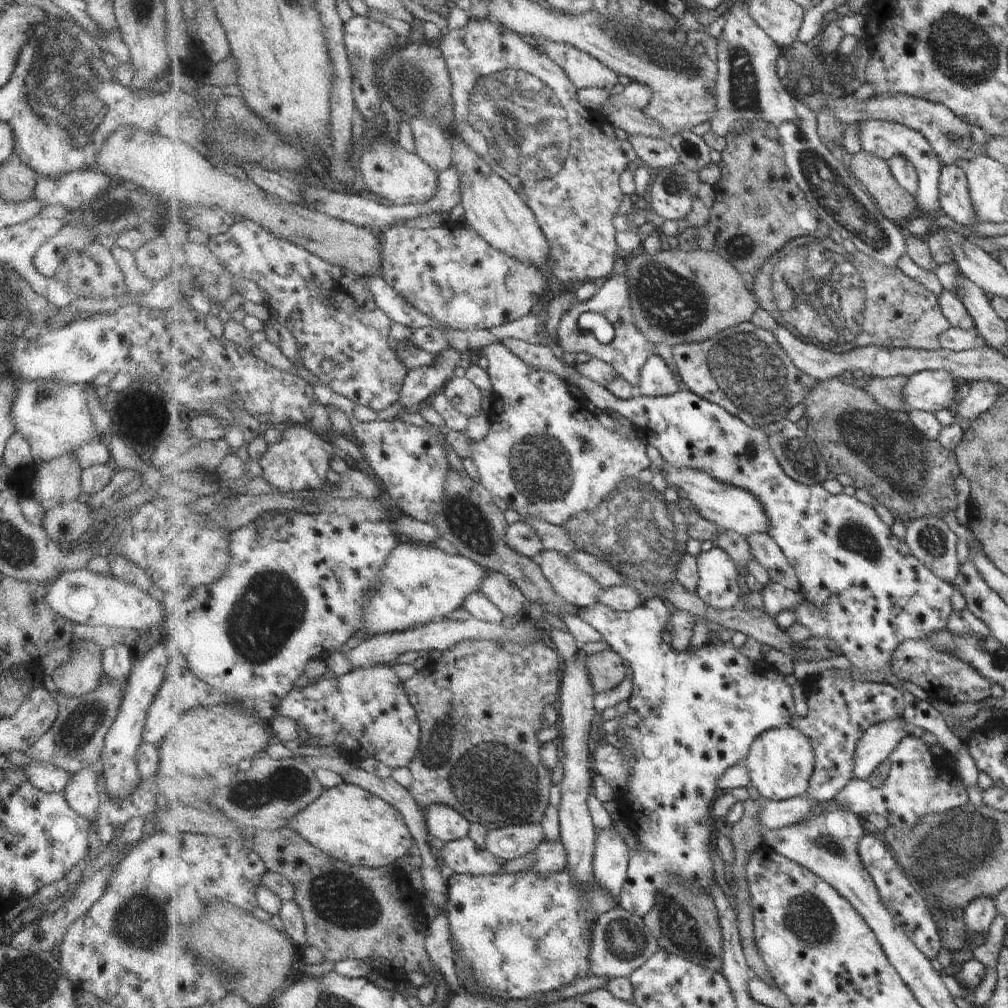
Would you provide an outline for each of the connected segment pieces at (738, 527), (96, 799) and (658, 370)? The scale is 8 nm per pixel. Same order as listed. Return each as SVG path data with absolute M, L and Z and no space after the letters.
M664 464L661 472L667 483L677 488L679 498L691 500L702 518L721 526L724 531L737 532L745 538L753 536L753 534L769 534L772 521L765 512L765 506L761 504L761 500L757 500L757 496L753 496L751 492L746 492L743 488L738 488L733 484L725 484L724 481L709 476L707 472L691 468L679 469Z
M98 765L85 766L81 771L71 774L67 786L61 793L64 796L65 803L81 818L88 823L95 822L97 806L103 798L97 792L97 773Z
M652 355L643 370L637 386L642 396L663 397L681 393L682 378L661 356Z

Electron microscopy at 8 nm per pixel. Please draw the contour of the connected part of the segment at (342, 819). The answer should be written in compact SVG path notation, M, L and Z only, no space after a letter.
M347 782L335 788L324 788L313 804L291 818L288 828L329 856L367 868L391 866L415 845L399 809L378 795Z

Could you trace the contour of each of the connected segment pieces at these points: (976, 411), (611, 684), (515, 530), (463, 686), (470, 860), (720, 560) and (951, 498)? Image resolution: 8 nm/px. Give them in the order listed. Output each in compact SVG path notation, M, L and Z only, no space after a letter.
M983 381L968 382L967 395L957 404L957 416L960 420L973 421L977 419L989 406L993 406L993 400L997 400L999 388L997 384Z
M612 649L589 655L587 668L591 676L591 684L596 693L617 688L627 678L624 658Z
M520 520L507 524L505 540L509 548L513 548L517 554L527 558L538 559L546 551L544 541L537 534L537 530Z
M467 640L461 642L442 654L435 662L429 661L426 667L417 671L409 680L404 682L405 691L409 700L417 710L418 720L421 726L420 751L417 752L414 762L409 766L413 777L413 783L408 788L415 796L417 806L423 810L433 808L435 804L445 804L455 808L469 823L479 823L488 831L509 826L523 826L523 824L540 824L545 818L545 812L549 808L549 794L554 785L554 768L546 768L539 758L542 742L537 739L537 732L544 728L543 710L549 702L559 701L559 658L557 651L550 642L535 642L535 644L497 644L496 641Z
M463 838L447 843L441 850L436 852L443 858L443 862L454 874L473 874L473 875L491 875L505 872L507 863L497 864L496 856L493 856L489 850L479 848L471 838Z
M720 547L700 552L696 557L700 576L697 595L715 610L740 606L739 572L732 557Z
M839 377L817 380L816 387L805 398L804 405L805 408L809 406L809 417L805 417L808 422L806 432L818 445L823 460L827 462L830 476L851 476L856 481L855 488L866 489L874 500L890 511L894 520L901 520L905 527L923 516L943 518L948 510L955 513L959 506L955 480L957 476L961 476L956 452L944 448L938 440L927 440L925 436L920 436L909 414L885 410L862 389L861 383L846 381Z

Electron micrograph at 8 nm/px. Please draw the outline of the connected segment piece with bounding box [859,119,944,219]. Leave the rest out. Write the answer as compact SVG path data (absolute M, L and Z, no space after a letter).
M882 119L862 122L859 137L861 138L863 150L869 152L869 154L875 154L882 160L889 161L891 157L898 155L907 158L915 166L919 178L919 191L916 195L919 211L930 219L943 214L944 209L940 202L940 179L944 165L923 134L903 124Z

